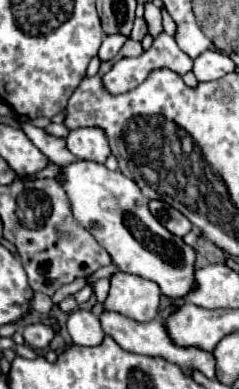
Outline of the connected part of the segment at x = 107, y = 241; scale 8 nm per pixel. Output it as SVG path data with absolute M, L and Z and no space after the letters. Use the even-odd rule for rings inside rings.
M77 159L61 167L57 181L63 185L71 211L81 227L85 227L105 251L111 255L119 271L155 281L171 299L185 297L193 289L195 249L185 245L181 237L169 233L149 211L149 199L143 197L137 183L121 171L109 171L95 161Z

